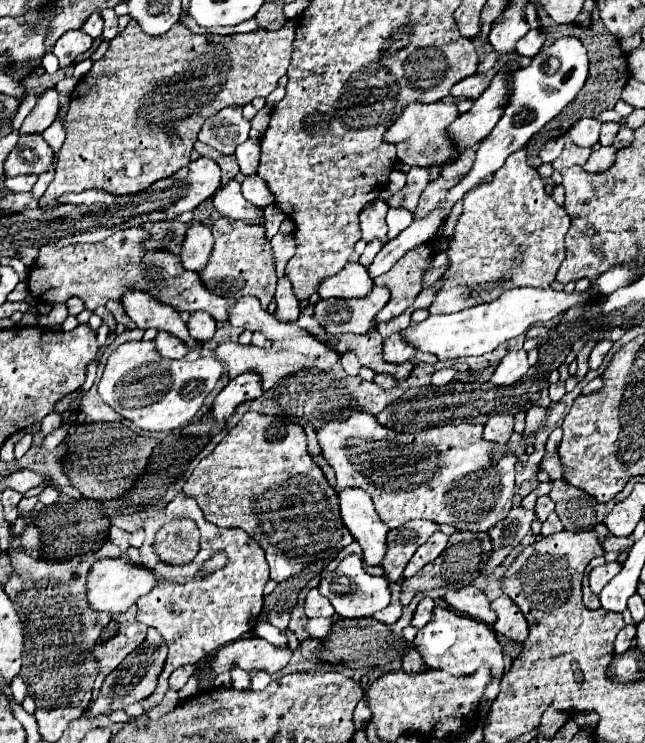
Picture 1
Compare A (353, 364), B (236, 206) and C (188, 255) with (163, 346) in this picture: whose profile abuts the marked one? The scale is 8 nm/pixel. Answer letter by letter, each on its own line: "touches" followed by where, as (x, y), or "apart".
A: apart
B: apart
C: apart

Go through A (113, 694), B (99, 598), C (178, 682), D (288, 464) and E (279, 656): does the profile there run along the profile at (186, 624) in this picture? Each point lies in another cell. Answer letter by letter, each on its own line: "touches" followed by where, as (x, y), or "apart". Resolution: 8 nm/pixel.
A: touches (164, 660)
B: touches (155, 585)
C: touches (176, 668)
D: touches (230, 526)
E: touches (229, 643)

